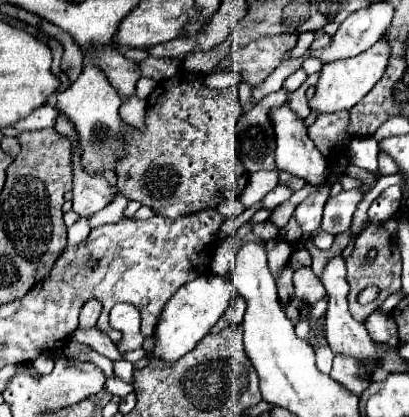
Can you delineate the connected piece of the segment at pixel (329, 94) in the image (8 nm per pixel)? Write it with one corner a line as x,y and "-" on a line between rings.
383,35
373,47
359,53
357,57
325,63
321,69
321,79
317,83
317,93
315,93
313,101
309,103
311,109
315,109
317,113
333,113
333,111
341,111
341,109
351,109
381,79
381,75
385,73
385,69
389,65
389,59
391,59
391,43

